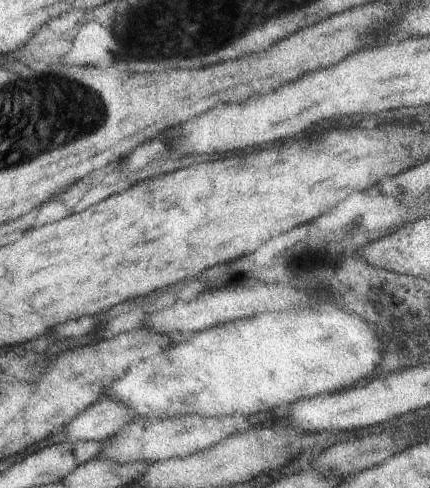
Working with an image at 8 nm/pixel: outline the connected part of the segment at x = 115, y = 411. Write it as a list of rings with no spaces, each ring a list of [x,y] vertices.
[[[104,397],[67,424],[66,440],[108,441],[135,418],[134,411],[117,403],[116,399]]]

